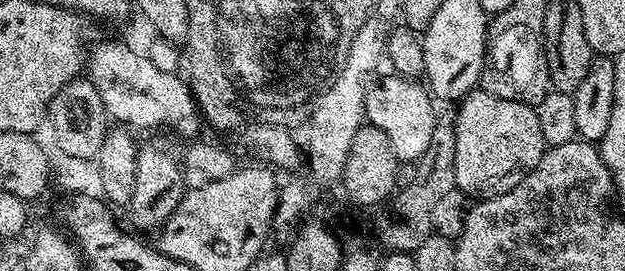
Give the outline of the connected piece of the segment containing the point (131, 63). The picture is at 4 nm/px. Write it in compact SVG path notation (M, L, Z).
M105 40L90 47L87 52L87 78L99 90L103 106L110 117L130 129L165 128L170 124L177 132L193 136L199 122L198 104L193 99L190 85L180 80L177 72L159 70L145 54L128 48L125 44L115 44Z

